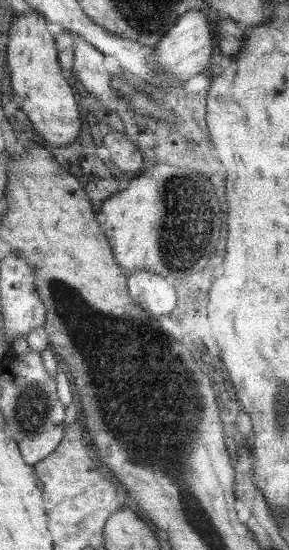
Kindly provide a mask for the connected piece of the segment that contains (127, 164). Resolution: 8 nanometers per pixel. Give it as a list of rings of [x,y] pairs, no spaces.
[[[106,128],[107,134],[104,135],[104,145],[109,149],[111,162],[125,174],[134,173],[138,175],[142,169],[142,153],[134,142],[126,134]]]

